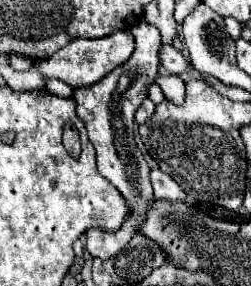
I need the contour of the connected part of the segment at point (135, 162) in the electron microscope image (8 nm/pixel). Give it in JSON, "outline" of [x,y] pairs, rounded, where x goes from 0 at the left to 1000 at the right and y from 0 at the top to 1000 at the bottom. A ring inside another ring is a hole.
{"outline":[[[554,77],[546,91],[530,91],[522,119],[538,126],[538,182],[522,189],[522,210],[506,210],[506,224],[482,224],[474,238],[434,252],[402,287],[371,301],[291,315],[291,343],[307,350],[307,406],[331,420],[355,490],[386,531],[386,587],[490,678],[490,692],[506,699],[522,727],[522,755],[482,804],[466,811],[410,811],[386,797],[347,804],[339,860],[355,888],[410,909],[458,895],[506,860],[538,797],[578,769],[578,734],[594,706],[610,699],[610,657],[594,636],[594,580],[538,503],[530,434],[538,434],[538,378],[554,378],[554,364],[594,336],[586,315],[602,294],[618,294],[618,273],[633,266],[641,126],[618,91],[578,77]]]}

